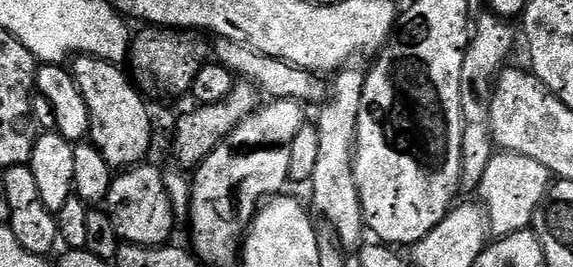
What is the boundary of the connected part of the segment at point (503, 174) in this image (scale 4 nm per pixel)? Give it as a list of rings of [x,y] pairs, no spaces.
[[[493,152],[490,163],[486,163],[486,175],[482,175],[482,183],[478,190],[482,208],[488,215],[491,236],[499,239],[529,228],[532,216],[548,193],[549,184],[550,174],[546,167],[542,167],[542,163],[526,155]]]

